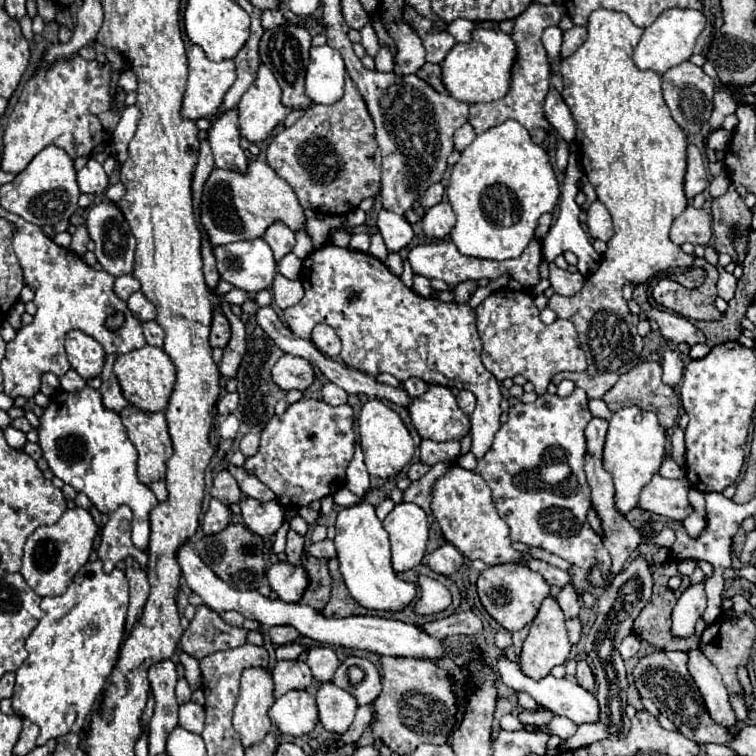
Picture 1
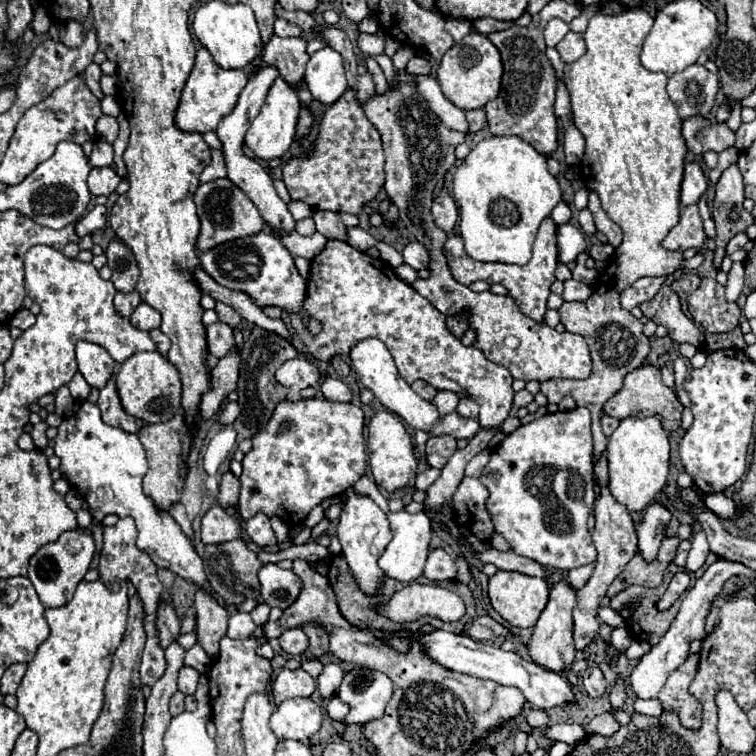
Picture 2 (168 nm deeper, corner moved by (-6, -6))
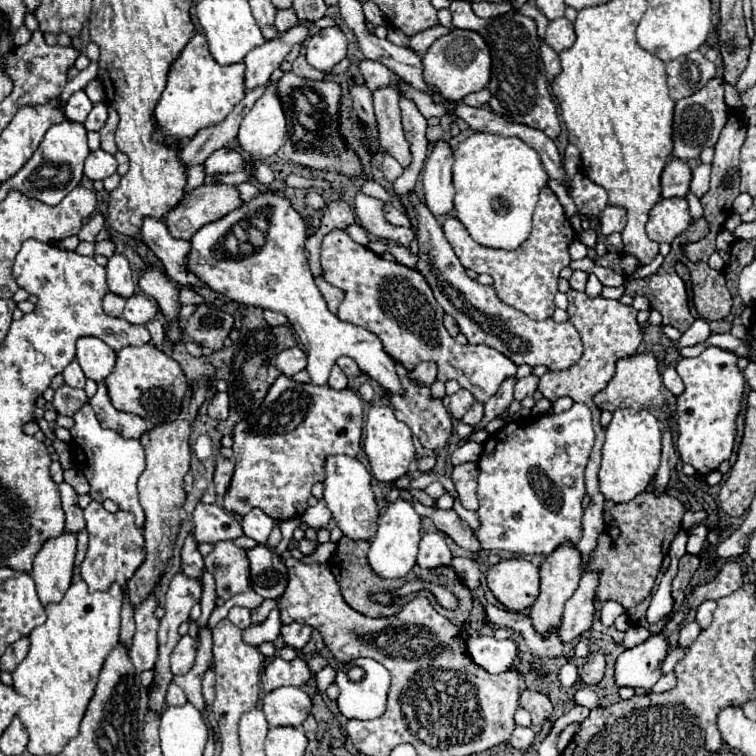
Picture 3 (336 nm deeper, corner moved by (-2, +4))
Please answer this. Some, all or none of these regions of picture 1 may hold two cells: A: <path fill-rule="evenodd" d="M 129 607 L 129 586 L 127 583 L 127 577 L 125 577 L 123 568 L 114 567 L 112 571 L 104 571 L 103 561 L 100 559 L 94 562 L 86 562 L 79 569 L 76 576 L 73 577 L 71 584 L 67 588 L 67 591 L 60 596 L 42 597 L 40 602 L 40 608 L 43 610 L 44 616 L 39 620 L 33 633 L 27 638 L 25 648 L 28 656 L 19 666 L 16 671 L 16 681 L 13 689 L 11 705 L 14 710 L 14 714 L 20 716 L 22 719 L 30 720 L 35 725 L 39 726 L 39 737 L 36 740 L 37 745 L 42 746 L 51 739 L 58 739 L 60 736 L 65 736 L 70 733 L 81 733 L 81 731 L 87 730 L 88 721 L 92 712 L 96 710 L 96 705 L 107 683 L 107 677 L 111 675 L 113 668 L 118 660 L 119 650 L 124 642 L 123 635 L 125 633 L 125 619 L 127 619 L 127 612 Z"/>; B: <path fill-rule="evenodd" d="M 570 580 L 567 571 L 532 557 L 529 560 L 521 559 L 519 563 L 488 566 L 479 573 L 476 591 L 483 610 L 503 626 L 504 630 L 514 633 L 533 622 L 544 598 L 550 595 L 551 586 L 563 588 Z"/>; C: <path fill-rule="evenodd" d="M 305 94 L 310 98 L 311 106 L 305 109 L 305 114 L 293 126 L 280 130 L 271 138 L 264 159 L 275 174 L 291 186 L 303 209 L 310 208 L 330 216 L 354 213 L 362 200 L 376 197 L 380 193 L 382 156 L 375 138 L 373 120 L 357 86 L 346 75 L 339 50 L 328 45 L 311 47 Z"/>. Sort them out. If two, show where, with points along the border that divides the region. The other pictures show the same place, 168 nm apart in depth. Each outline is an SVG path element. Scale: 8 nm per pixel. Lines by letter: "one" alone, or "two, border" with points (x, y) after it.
A: one
B: two, border (518, 563), (526, 565), (537, 572), (550, 586)
C: two, border (346, 75), (343, 82), (342, 96), (337, 101), (332, 103), (312, 103)

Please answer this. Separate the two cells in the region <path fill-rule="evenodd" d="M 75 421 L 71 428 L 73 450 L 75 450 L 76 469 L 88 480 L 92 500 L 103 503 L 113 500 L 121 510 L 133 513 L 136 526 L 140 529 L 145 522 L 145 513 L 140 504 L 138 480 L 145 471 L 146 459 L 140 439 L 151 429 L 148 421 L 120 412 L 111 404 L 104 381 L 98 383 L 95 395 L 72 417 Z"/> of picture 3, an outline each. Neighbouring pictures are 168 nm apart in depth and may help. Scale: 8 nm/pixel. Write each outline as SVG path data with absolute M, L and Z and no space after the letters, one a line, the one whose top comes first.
M104 381L98 383L97 392L88 400L88 403L93 408L102 428L115 430L125 439L140 440L141 436L151 429L149 422L136 414L116 410L111 404Z
M89 403L84 404L72 419L75 423L70 431L77 460L76 469L91 484L91 499L101 503L113 500L119 509L133 513L136 526L142 529L145 513L139 500L138 480L145 471L146 459L140 440L125 439L115 430L102 428Z

